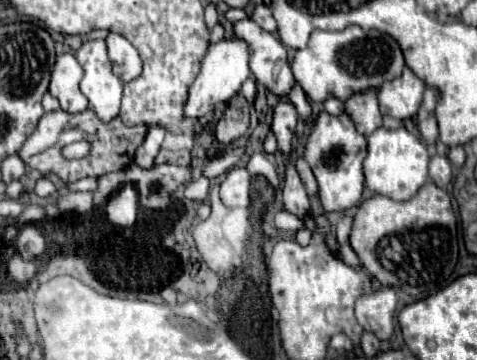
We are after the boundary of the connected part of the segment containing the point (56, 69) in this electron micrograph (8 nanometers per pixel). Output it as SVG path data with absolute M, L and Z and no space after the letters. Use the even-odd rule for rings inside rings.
M63 53L57 57L57 63L51 70L49 93L59 99L61 109L67 113L81 113L87 109L87 99L79 91L81 77L83 69L75 55Z

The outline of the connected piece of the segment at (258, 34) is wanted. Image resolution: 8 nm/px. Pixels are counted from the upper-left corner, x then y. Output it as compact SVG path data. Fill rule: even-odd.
M251 19L237 21L235 35L245 39L251 47L249 67L257 83L265 85L273 95L289 95L291 87L295 85L295 77L287 61L287 47L279 41L279 37L261 29Z

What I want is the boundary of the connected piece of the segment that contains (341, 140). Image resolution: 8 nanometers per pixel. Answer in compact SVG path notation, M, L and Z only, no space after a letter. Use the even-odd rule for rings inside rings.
M323 111L317 121L311 125L311 135L305 147L305 159L311 165L317 183L319 183L319 199L325 213L345 211L355 207L363 193L363 159L367 155L367 141L361 133L357 133L355 123L347 113L329 115Z

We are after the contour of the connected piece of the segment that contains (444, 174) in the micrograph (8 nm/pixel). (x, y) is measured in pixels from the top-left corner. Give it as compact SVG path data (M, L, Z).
M433 155L431 161L429 161L429 179L439 185L441 189L445 189L449 185L453 177L453 171L451 171L451 163L445 155Z

